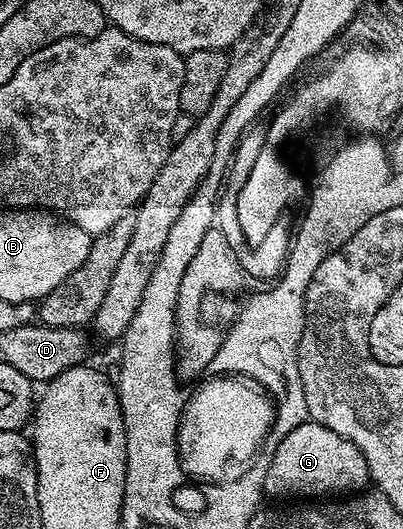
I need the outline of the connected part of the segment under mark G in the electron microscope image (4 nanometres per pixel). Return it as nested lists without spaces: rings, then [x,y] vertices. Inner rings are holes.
[[[301,422],[280,444],[276,444],[276,456],[272,456],[272,464],[268,464],[268,472],[264,476],[264,491],[274,500],[294,500],[297,494],[322,494],[318,496],[342,496],[347,492],[358,492],[370,482],[370,473],[364,452],[352,444],[352,440],[344,440],[340,432],[332,432],[332,428],[324,428],[319,422]]]

